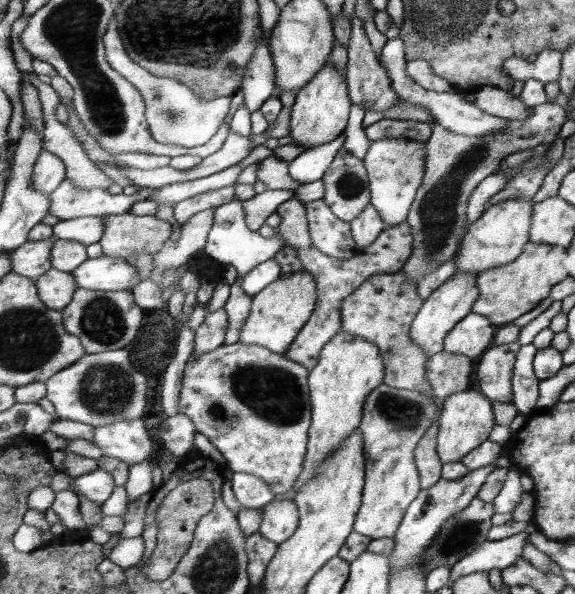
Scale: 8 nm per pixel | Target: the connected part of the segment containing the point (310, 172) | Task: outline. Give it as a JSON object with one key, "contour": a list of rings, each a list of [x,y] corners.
{"contour":[[[344,133],[327,144],[305,149],[288,164],[291,179],[301,185],[323,180],[346,140],[347,135]]]}

